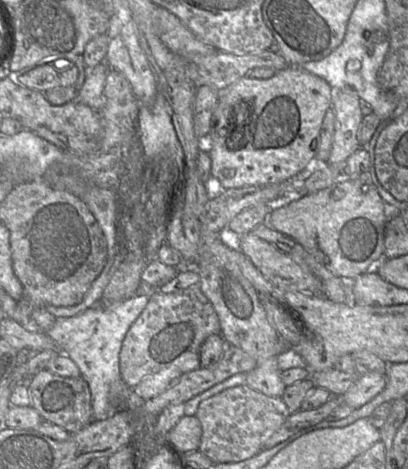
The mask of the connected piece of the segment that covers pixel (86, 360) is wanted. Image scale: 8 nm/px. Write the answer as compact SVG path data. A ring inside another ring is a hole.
M136 293L119 303L97 304L75 316L56 318L53 327L46 332L57 343L60 352L74 361L87 382L94 421L105 420L130 403L132 389L121 377L120 351L126 333L149 299L149 294Z

